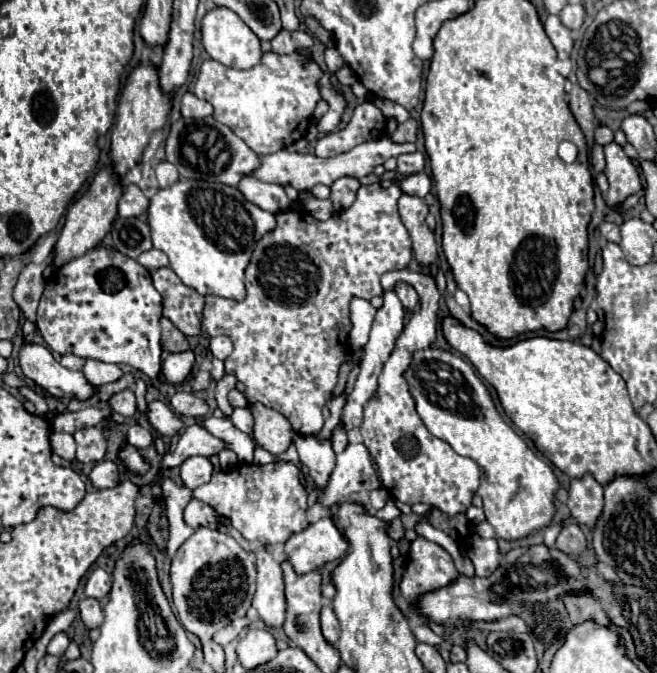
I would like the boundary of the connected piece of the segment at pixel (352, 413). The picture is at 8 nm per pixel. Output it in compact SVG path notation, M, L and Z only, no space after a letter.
M384 291L382 297L384 297L384 305L376 313L376 319L374 319L374 325L372 325L372 331L370 331L370 341L364 347L364 357L362 357L362 363L360 363L360 375L356 379L356 385L354 385L352 395L346 399L344 411L342 411L342 427L346 431L350 431L352 427L360 427L360 423L362 423L362 409L364 409L366 401L374 395L376 385L378 385L378 375L382 371L382 365L388 361L388 357L390 357L392 349L394 349L396 337L404 329L406 311L404 311L402 303L400 303L400 299L396 297L396 293L394 291Z

